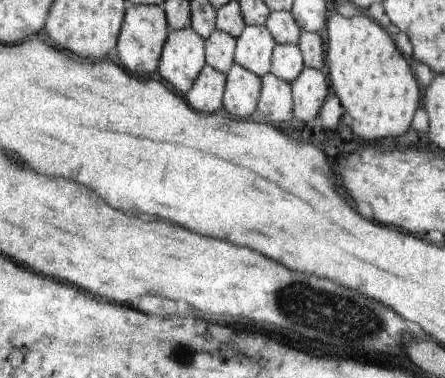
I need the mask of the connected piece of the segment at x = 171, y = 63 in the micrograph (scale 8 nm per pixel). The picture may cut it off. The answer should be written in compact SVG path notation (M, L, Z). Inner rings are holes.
M193 27L174 30L165 43L158 73L177 92L186 95L207 64L206 39Z

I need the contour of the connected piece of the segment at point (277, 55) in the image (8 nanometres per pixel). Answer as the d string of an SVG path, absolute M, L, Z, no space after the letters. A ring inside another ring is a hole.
M277 43L273 53L272 73L292 83L300 78L306 67L299 45Z

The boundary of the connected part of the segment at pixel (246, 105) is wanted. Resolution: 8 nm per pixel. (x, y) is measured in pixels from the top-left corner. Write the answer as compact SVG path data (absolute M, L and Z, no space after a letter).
M239 63L228 72L228 86L224 96L224 108L233 117L249 118L258 110L264 80Z

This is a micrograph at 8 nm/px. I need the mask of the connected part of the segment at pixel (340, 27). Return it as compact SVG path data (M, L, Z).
M361 11L359 15L353 17L335 14L329 18L325 30L328 35L327 72L331 86L340 96L340 103L352 117L353 132L365 140L395 138L395 136L405 134L407 128L410 127L415 110L421 108L424 103L425 88L420 87L415 74L413 74L413 68L409 64L410 60L403 58L391 36L386 33L386 28L381 28L377 22Z

